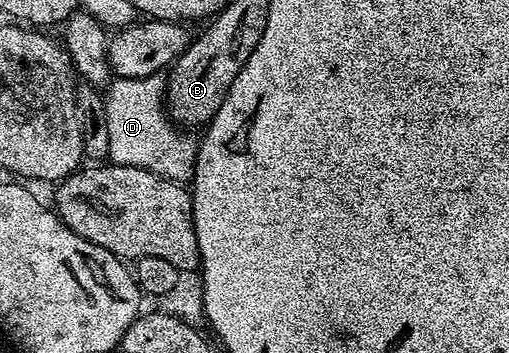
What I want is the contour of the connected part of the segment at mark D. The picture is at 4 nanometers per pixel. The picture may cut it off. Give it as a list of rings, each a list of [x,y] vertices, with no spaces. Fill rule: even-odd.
[[[156,74],[145,80],[112,79],[103,101],[104,122],[108,124],[109,150],[106,159],[112,164],[137,166],[166,180],[190,181],[195,175],[196,137],[182,136],[165,111],[161,89],[165,80]]]

